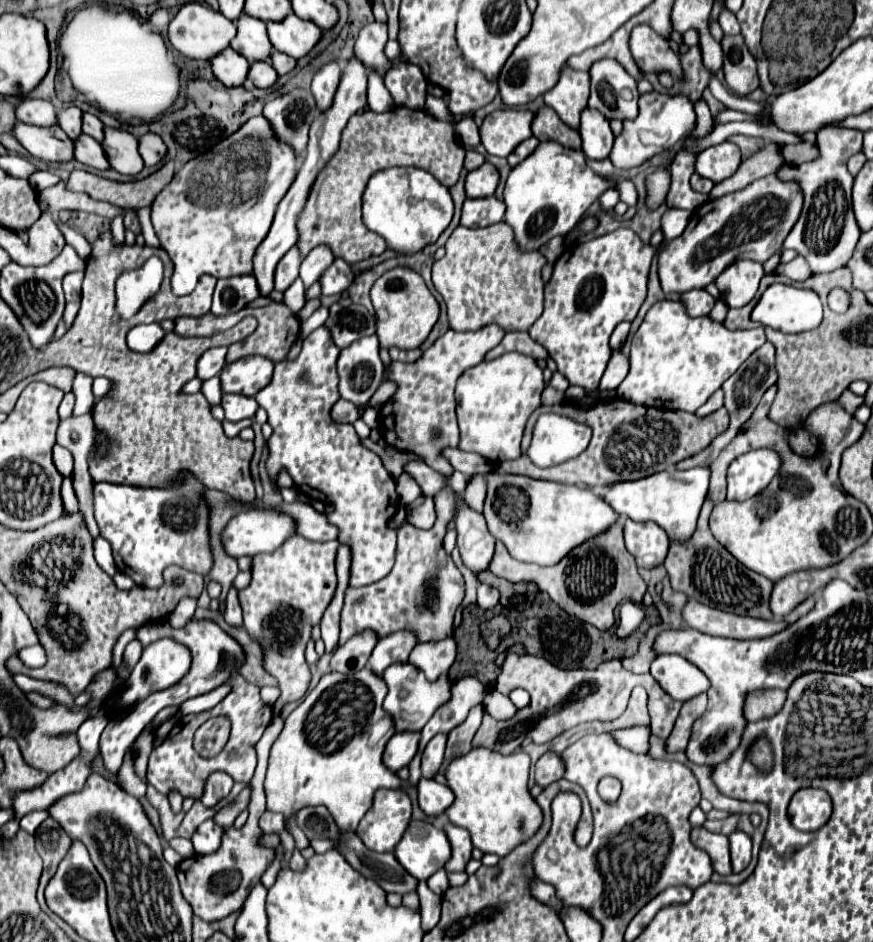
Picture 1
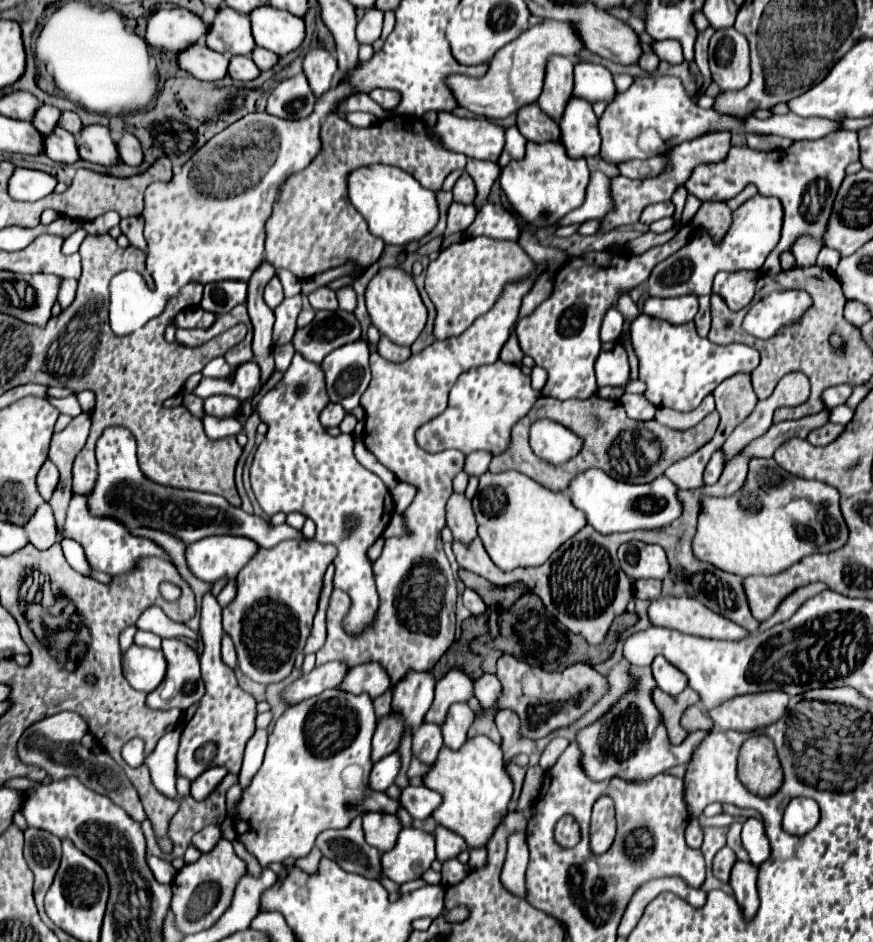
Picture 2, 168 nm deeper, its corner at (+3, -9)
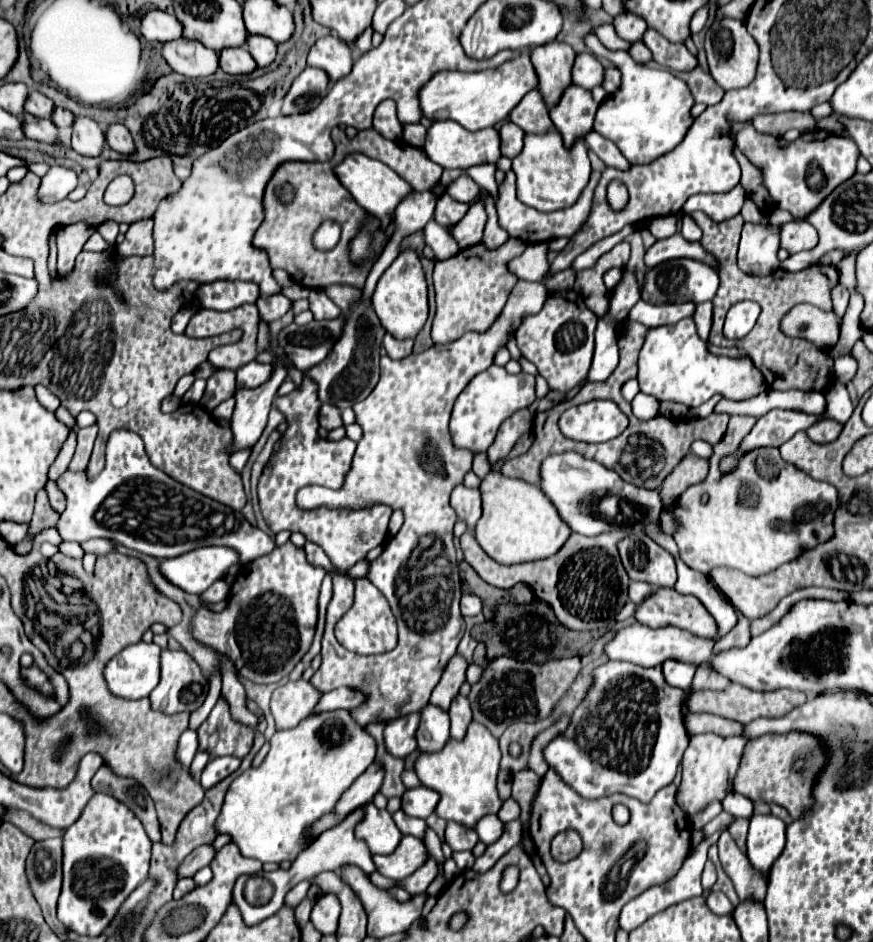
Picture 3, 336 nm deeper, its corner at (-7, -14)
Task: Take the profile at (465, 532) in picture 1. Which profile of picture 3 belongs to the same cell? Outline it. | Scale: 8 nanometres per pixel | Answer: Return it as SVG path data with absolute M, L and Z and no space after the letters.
M464 484L456 486L452 496L450 496L450 504L458 514L458 520L468 524L468 530L474 532L474 524L476 520L482 516L482 502L480 502L480 492L478 490L470 490Z

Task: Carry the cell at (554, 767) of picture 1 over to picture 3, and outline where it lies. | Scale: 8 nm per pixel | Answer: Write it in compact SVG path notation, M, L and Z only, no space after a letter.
M522 770L512 776L512 798L522 808L522 814L520 814L522 826L526 826L530 820L530 808L532 808L534 796L538 794L538 784L540 784L540 776L532 770Z

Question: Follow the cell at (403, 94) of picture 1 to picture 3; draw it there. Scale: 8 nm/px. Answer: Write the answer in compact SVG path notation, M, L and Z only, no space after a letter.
M384 100L374 114L374 130L390 140L402 140L402 124L396 118L396 108L392 100Z

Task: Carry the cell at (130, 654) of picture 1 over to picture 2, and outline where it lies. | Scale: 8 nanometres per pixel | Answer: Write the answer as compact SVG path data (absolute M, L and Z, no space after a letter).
M138 631L136 637L134 637L134 643L136 645L146 645L146 647L154 647L154 649L160 649L160 637L154 635L154 633L148 633L148 631Z

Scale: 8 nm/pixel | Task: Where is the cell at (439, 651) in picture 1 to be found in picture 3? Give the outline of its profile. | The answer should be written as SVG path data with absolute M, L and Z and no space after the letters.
M420 712L410 714L410 716L400 716L398 720L390 720L384 730L384 740L386 748L394 756L408 756L410 752L416 750L416 730L420 724Z

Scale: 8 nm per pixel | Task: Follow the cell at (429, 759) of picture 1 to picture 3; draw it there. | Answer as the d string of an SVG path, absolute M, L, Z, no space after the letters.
M428 704L422 710L422 722L416 732L418 750L422 754L440 752L446 746L446 740L450 740L450 720L448 714L432 704Z

